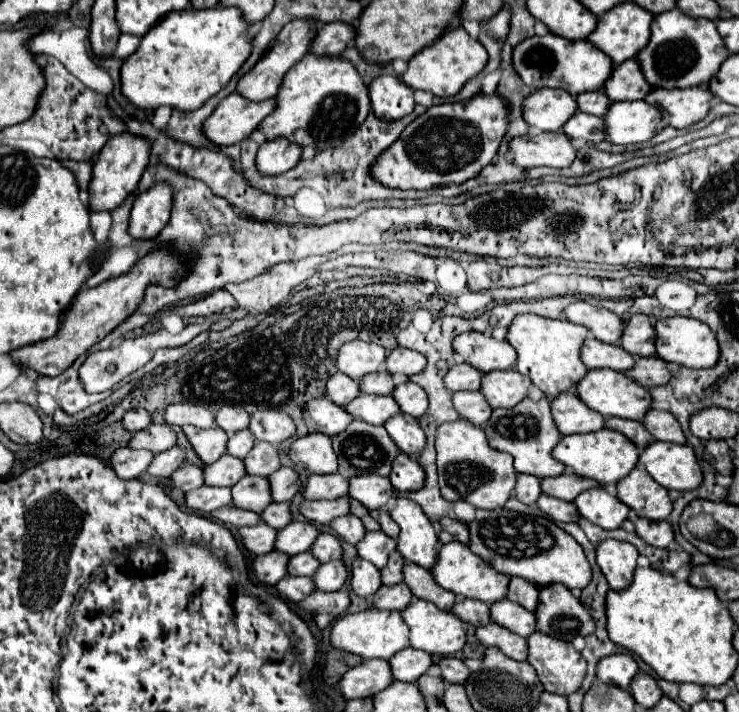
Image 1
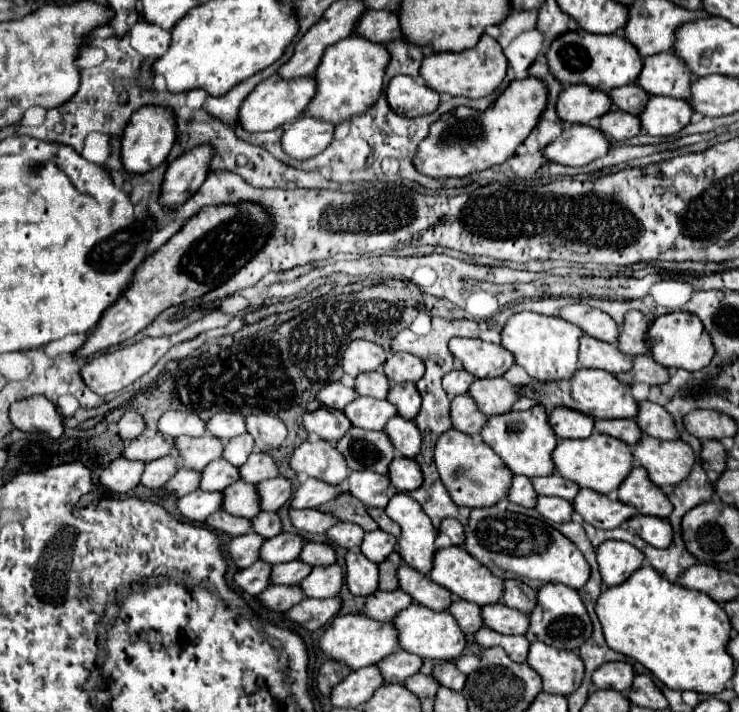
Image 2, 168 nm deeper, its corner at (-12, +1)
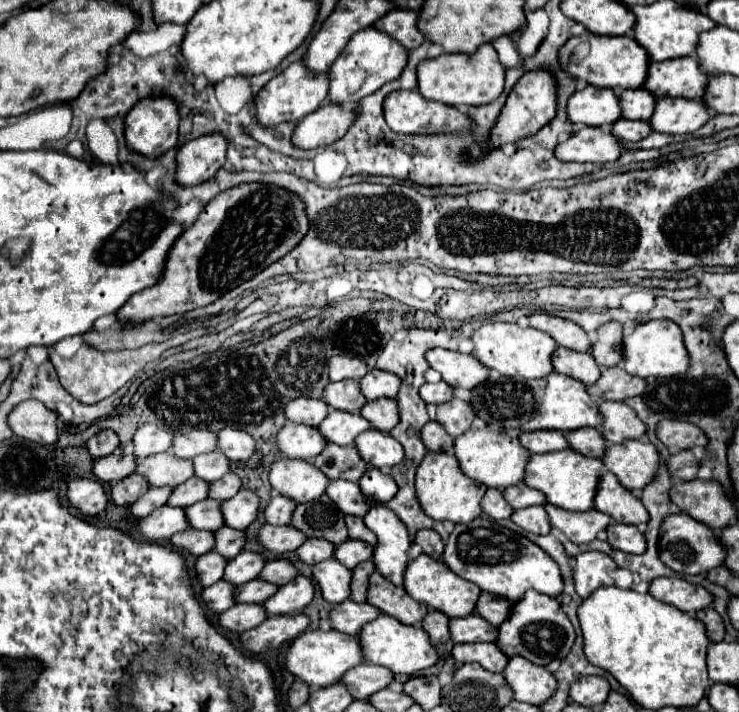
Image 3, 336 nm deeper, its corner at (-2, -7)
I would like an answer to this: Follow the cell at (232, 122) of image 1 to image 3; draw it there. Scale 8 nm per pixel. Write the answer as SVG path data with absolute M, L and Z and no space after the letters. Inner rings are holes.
M294 62L290 64L282 74L272 78L254 98L256 106L256 120L262 126L274 126L282 122L298 122L306 114L318 110L318 106L326 100L328 96L328 76L326 74L314 74L304 64Z

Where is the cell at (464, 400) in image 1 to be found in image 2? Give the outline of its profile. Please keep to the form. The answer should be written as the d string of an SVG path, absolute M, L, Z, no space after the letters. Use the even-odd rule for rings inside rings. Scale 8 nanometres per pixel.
M466 394L456 396L450 404L450 416L452 416L452 428L468 434L468 436L476 436L482 426L486 424L486 416L476 408L474 400Z

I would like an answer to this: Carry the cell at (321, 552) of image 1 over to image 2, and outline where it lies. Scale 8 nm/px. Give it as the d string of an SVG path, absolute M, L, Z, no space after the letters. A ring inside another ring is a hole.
M306 542L298 560L302 560L304 564L310 564L310 566L328 566L328 564L336 562L336 554L334 554L332 546L328 546L328 544Z

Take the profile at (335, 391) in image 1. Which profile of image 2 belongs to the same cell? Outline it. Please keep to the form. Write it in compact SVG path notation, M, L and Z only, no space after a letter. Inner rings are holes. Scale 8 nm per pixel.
M332 382L328 386L324 386L316 400L320 402L320 406L326 406L326 408L336 408L336 410L342 410L348 402L352 402L358 394L354 392L354 388L348 388L340 382Z

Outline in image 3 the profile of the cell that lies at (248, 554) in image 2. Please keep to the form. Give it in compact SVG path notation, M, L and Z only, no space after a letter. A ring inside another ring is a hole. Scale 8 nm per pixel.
M208 552L196 560L196 572L200 576L202 586L212 586L224 576L224 568L228 564L228 558L220 556L218 552Z

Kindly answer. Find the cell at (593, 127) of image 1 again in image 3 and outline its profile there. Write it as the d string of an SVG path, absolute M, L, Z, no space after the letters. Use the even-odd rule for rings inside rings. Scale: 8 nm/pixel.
M618 118L612 124L612 136L616 136L622 142L638 142L650 134L648 122L630 122L624 118Z

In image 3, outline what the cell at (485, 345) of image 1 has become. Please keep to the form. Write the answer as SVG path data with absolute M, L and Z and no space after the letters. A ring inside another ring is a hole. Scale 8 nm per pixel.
M432 348L426 352L426 360L434 370L442 374L444 382L458 388L474 388L482 384L490 374L490 370L472 354L452 352L446 348Z

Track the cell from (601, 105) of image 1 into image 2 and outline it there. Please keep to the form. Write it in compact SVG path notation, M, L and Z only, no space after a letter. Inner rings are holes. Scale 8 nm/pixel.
M634 84L616 88L610 92L614 108L620 108L630 114L640 114L644 110L644 102L650 100L648 92L642 92L642 88L636 88Z

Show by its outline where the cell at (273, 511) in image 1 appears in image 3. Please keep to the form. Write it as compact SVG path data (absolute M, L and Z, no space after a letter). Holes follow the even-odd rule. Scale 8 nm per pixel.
M222 526L216 532L216 552L226 556L226 558L234 558L236 554L240 554L246 546L246 532L244 530L236 530L230 526Z

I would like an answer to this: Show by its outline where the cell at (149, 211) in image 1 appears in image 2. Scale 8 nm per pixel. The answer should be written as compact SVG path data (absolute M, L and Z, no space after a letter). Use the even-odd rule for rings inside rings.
M198 144L196 148L184 152L176 158L164 176L160 202L168 208L176 208L184 204L206 180L210 172L210 162L216 156L216 150L210 144Z

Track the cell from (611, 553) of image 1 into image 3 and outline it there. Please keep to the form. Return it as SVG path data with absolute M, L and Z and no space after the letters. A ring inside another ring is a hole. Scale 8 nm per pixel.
M584 552L574 560L574 580L576 592L582 598L588 598L600 586L612 586L612 574L618 570L614 560L604 552Z

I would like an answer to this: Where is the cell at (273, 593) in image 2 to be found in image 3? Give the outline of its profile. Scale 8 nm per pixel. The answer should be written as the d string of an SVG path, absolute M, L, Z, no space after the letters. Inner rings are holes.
M234 604L220 614L220 624L232 632L246 632L260 626L268 618L262 604Z

